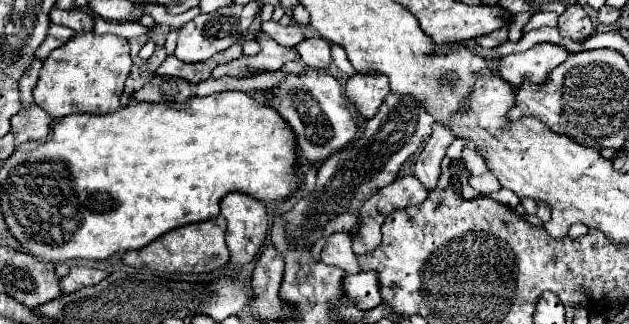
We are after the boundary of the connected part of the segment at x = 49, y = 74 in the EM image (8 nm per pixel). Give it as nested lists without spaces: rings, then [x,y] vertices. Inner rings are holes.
[[[77,33],[63,47],[55,49],[39,71],[39,81],[33,89],[35,103],[53,119],[73,113],[105,115],[121,107],[121,93],[131,71],[129,43],[117,35]]]

